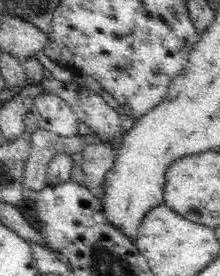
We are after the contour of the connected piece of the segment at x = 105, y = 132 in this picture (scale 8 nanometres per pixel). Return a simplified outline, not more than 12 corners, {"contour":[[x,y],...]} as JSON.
{"contour":[[44,77],[40,86],[69,104],[80,122],[111,143],[121,113],[82,80]]}

